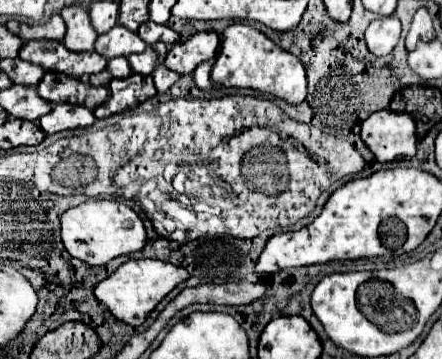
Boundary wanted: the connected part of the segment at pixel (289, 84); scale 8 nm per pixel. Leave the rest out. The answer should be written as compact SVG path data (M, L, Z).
M245 23L229 25L223 31L223 41L215 59L211 63L209 61L201 63L193 71L193 75L195 75L197 87L205 91L209 91L209 83L221 83L225 87L247 87L247 89L275 95L293 105L301 103L307 95L307 75L305 75L303 63L289 51L275 45L261 31Z

